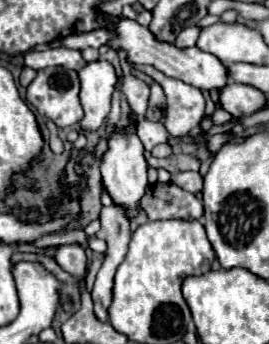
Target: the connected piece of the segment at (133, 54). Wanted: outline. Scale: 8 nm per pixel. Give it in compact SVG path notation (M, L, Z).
M123 18L117 24L117 30L111 32L111 48L119 50L123 48L129 56L129 62L135 64L151 64L153 68L157 68L159 72L163 72L169 78L179 78L191 86L197 86L201 90L211 90L211 88L223 88L227 82L227 68L221 64L221 60L209 52L203 52L201 48L177 48L175 44L163 44L163 40L155 40L155 36L151 36L149 28L139 26L135 20Z

